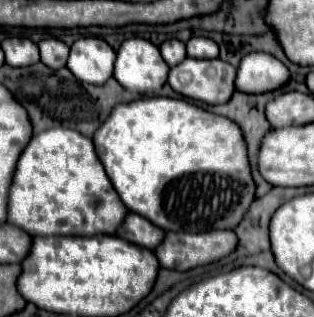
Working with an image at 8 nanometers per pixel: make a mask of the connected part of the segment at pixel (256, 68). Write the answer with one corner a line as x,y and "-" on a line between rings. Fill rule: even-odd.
250,52
240,60
236,70
236,90
260,94
280,88
290,78
288,68
266,52

